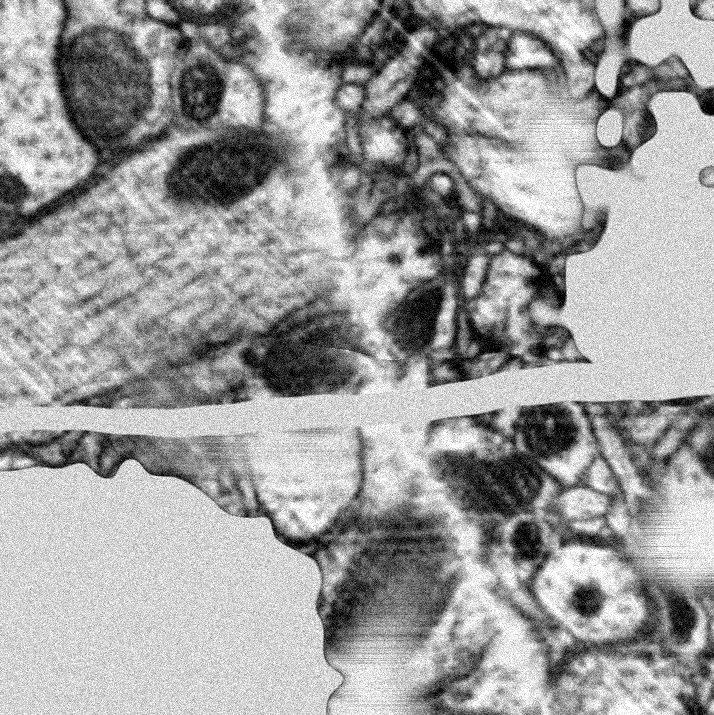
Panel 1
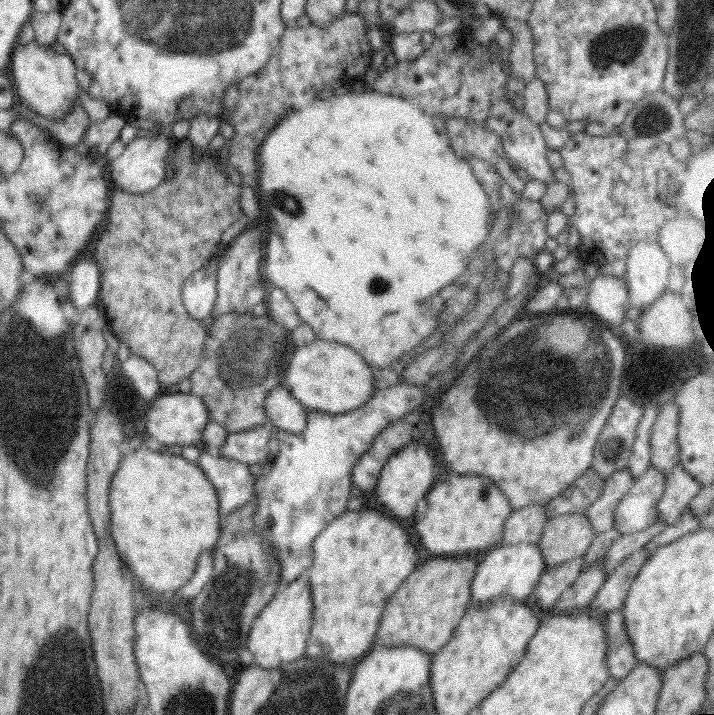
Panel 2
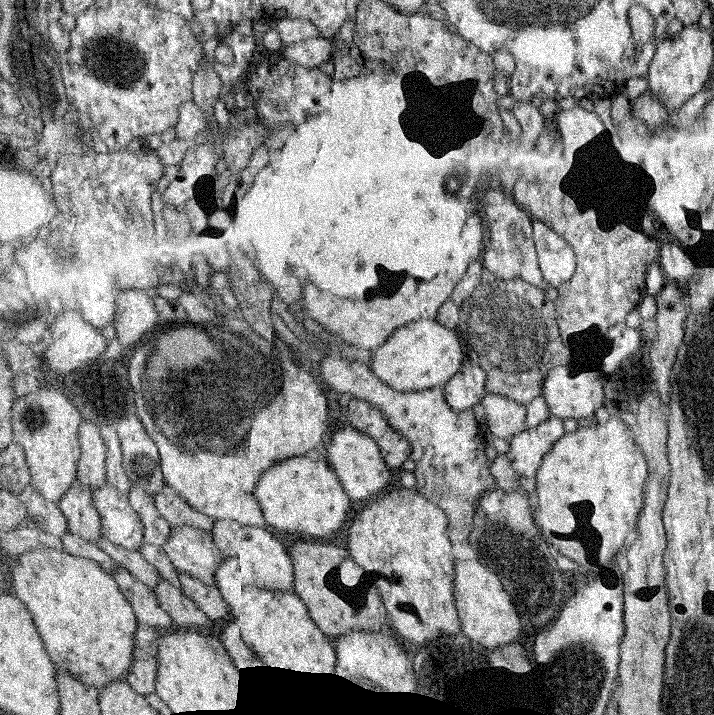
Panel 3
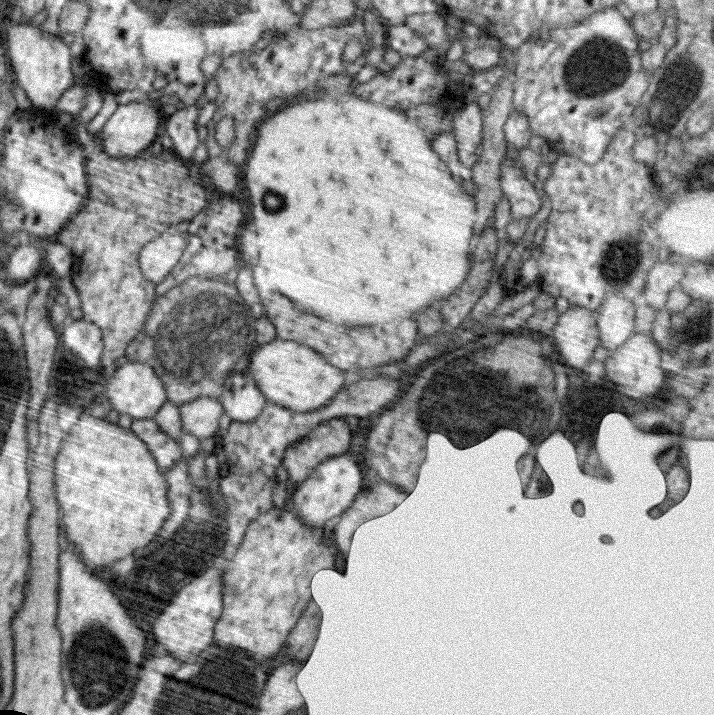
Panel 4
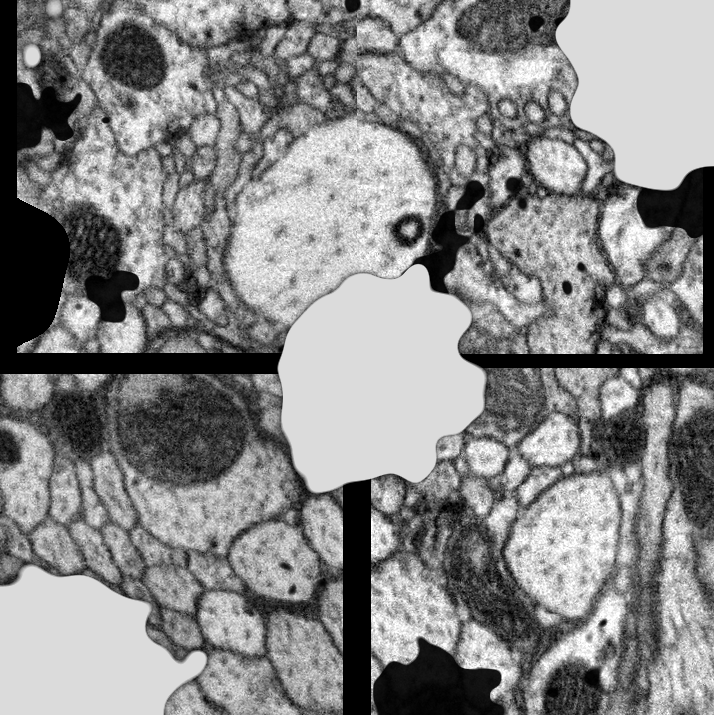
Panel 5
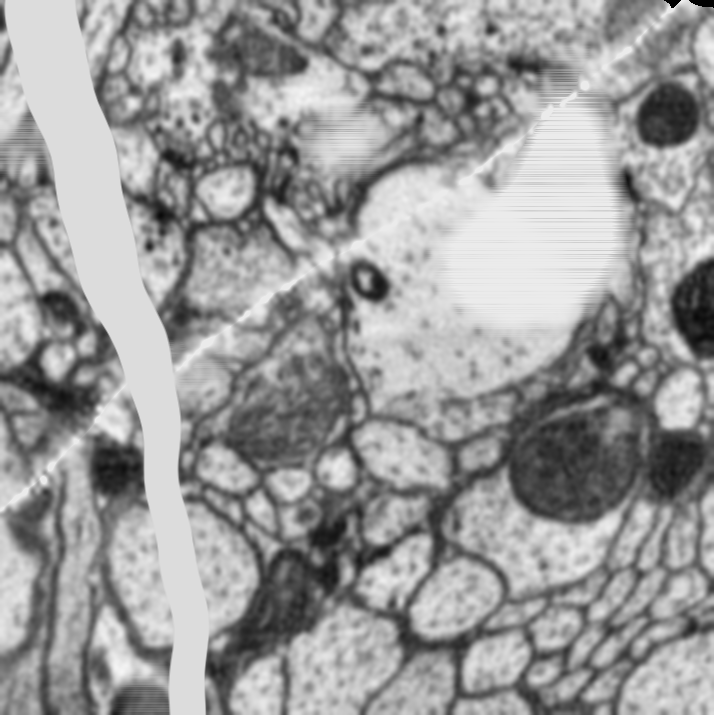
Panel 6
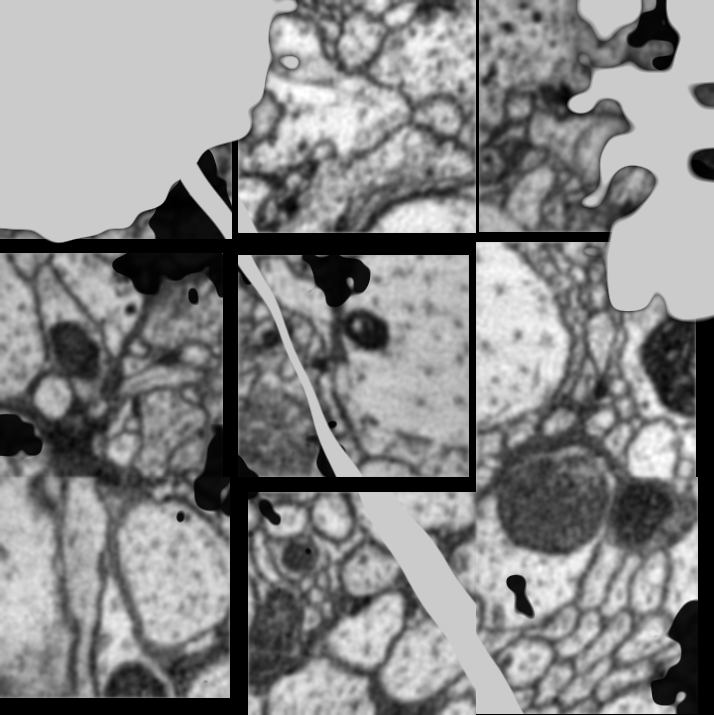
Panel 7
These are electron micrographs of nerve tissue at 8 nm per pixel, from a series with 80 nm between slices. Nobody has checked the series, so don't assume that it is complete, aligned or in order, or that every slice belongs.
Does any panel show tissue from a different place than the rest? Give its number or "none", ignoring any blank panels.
1

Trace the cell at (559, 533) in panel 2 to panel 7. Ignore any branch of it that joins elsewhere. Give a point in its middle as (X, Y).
(522, 663)

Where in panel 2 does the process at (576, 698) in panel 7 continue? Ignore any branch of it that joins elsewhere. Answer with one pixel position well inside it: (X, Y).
(635, 541)

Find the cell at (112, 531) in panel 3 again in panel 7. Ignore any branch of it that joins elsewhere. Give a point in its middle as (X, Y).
(616, 628)

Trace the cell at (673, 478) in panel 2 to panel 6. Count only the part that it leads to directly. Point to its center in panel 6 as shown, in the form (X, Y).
(683, 588)

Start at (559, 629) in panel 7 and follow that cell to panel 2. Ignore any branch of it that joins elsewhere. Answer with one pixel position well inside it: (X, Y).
(577, 496)

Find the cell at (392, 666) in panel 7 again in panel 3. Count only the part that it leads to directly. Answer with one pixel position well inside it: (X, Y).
(305, 496)

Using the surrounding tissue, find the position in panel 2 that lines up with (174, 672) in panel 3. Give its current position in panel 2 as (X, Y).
(582, 663)

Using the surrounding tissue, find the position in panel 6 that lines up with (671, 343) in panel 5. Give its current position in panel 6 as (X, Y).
(56, 373)

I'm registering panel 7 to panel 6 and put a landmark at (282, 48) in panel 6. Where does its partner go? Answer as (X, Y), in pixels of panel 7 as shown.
(320, 61)

